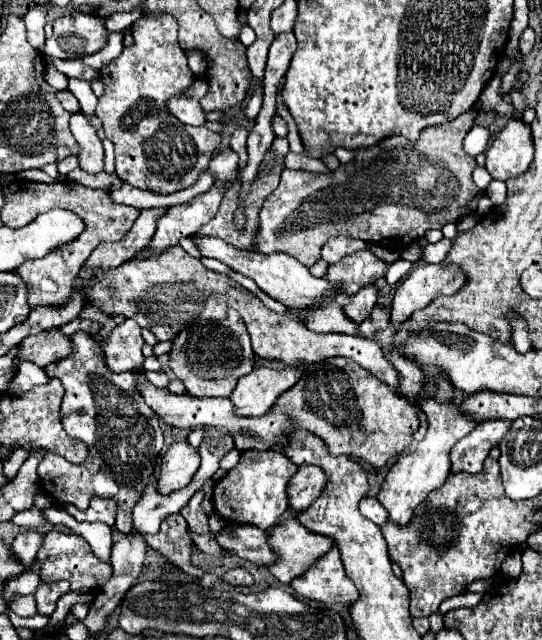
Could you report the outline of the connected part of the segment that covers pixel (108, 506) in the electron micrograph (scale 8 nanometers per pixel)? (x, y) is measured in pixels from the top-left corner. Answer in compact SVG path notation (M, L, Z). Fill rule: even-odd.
M94 497L87 510L81 511L73 505L68 505L66 511L80 522L94 523L94 521L100 521L100 523L106 523L106 525L114 525L117 506L114 500Z

